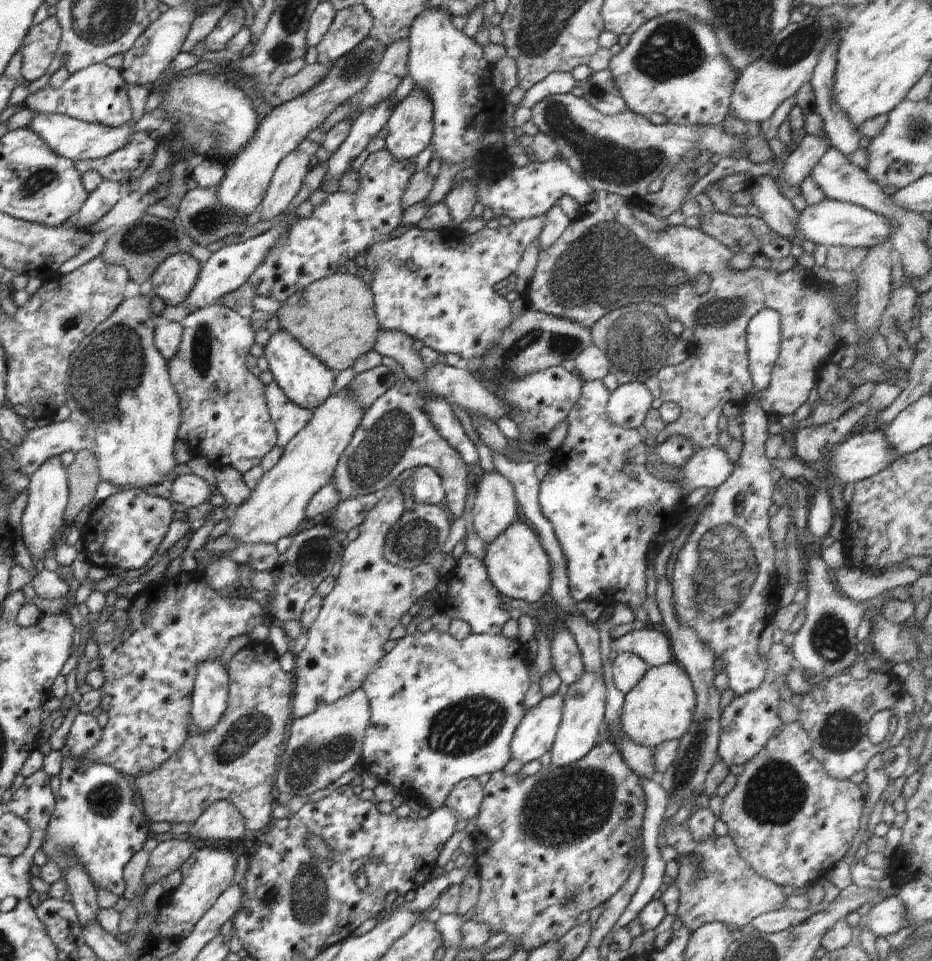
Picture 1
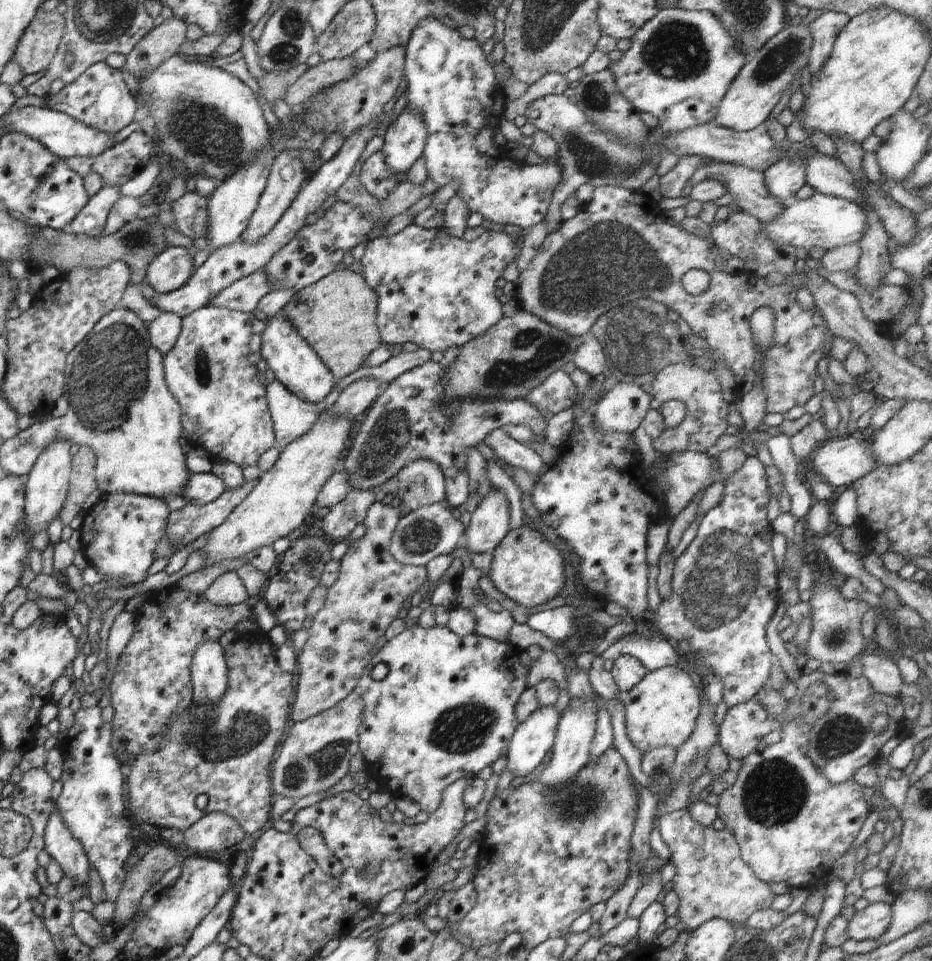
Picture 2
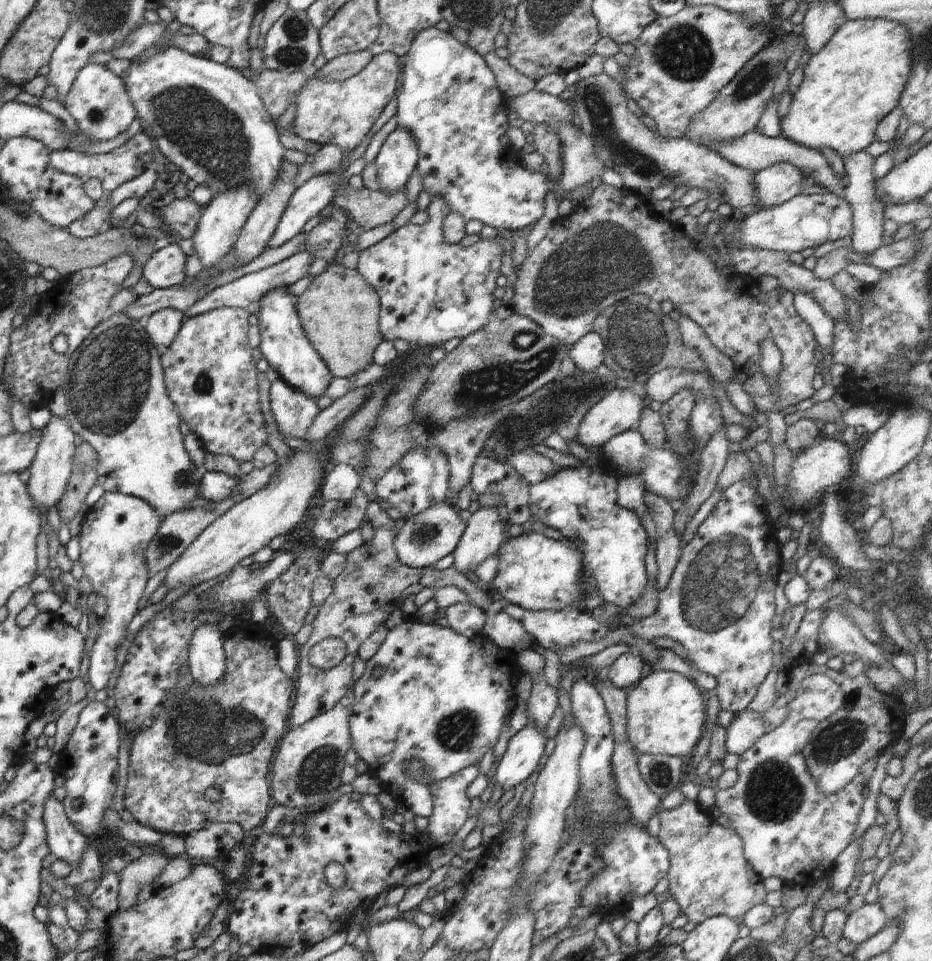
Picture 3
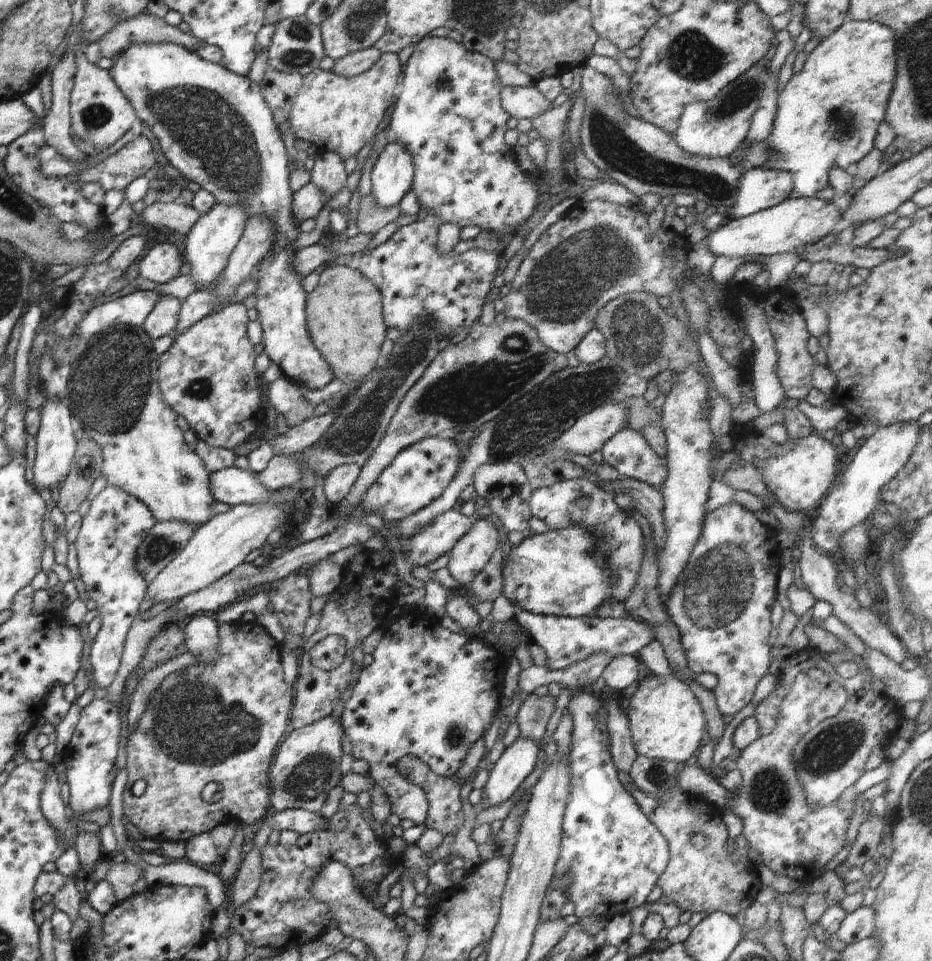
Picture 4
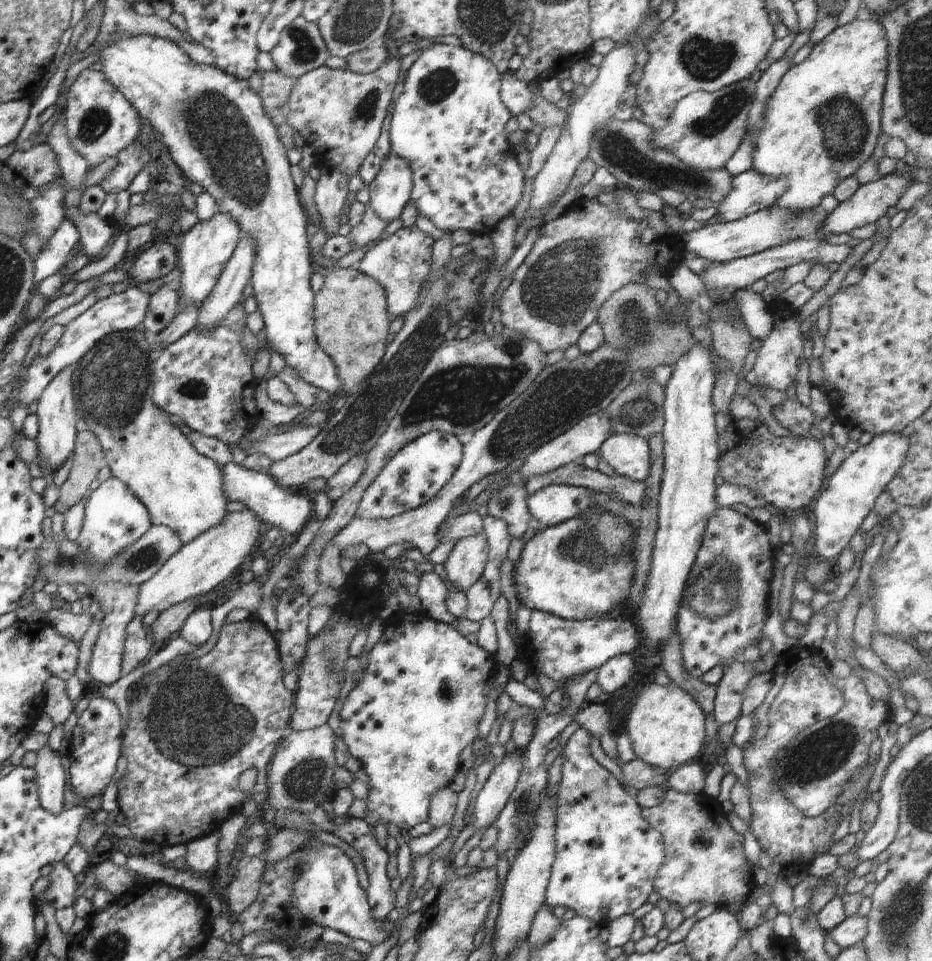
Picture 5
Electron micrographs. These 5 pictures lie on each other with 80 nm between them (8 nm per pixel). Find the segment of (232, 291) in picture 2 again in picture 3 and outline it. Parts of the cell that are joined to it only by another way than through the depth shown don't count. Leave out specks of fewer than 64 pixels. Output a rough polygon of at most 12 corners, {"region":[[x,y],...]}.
{"region":[[311,253],[212,289],[184,318],[220,307],[246,309],[306,277]]}

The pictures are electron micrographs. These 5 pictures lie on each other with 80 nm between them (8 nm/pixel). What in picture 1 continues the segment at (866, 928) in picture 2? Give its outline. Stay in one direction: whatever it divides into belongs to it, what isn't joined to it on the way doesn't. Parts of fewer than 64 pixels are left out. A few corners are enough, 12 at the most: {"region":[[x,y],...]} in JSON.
{"region":[[898,896],[874,905],[862,917],[876,937],[900,932],[907,924],[907,910]]}

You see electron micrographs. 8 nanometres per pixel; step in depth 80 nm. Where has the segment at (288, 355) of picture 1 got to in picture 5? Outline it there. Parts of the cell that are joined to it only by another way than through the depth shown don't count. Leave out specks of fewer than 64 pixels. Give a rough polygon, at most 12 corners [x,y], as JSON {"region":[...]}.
{"region":[[170,39],[102,72],[184,179],[252,235],[267,344],[338,394],[313,321],[310,222],[248,81]]}

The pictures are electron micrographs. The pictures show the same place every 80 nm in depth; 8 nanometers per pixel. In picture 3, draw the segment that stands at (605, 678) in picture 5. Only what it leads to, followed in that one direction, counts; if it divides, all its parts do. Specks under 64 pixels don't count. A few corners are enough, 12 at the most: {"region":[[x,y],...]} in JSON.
{"region":[[634,652],[620,655],[608,680],[631,688],[650,670]]}

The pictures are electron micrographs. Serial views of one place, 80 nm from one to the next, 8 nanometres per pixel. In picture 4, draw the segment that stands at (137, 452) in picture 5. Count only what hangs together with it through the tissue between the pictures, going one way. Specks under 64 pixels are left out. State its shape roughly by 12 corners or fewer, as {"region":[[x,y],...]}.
{"region":[[141,326],[70,361],[68,409],[107,485],[156,522],[214,516]]}

